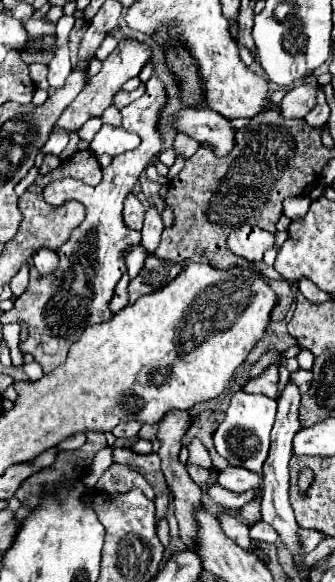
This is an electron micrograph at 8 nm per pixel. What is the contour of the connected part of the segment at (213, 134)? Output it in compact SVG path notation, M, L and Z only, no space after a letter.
M206 104L196 110L184 110L176 116L178 132L192 134L198 142L206 142L214 148L218 158L228 156L236 144L236 128L232 128L230 120L216 114Z

